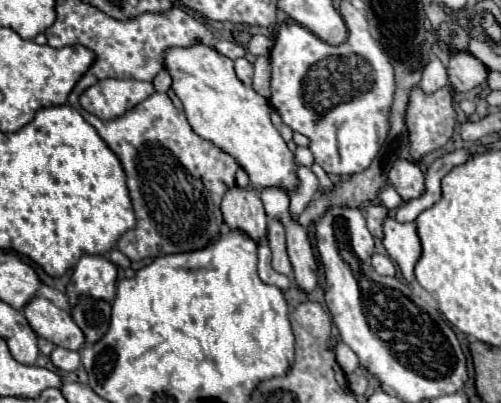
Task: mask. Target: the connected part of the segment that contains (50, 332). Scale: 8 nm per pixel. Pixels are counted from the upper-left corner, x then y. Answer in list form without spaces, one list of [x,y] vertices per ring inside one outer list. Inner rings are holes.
[[[34,296],[22,312],[36,336],[42,336],[48,342],[64,346],[68,350],[80,350],[80,346],[84,344],[84,334],[74,324],[70,312],[56,308],[50,300]]]

